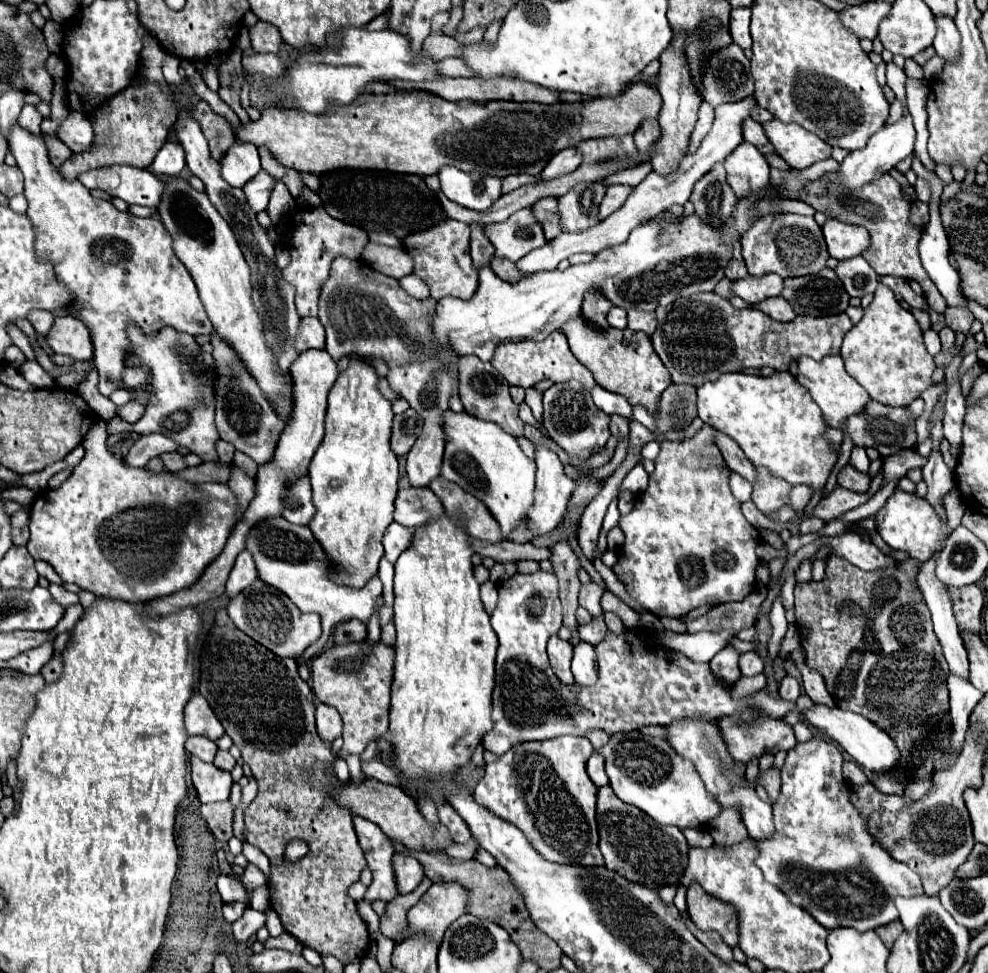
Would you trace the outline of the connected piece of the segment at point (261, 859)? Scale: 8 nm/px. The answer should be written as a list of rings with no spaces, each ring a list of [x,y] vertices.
[[[244,844],[244,850],[242,850],[242,854],[248,858],[248,862],[252,862],[252,864],[256,864],[264,874],[266,874],[266,878],[270,876],[270,864],[268,864],[268,858],[258,850],[258,848],[254,848],[252,844]]]

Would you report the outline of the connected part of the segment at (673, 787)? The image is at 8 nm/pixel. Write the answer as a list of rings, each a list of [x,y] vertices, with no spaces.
[[[638,730],[620,732],[618,736],[610,736],[610,740],[598,748],[598,754],[606,762],[606,774],[614,794],[622,802],[644,810],[660,824],[672,824],[680,830],[700,828],[722,812],[722,806],[706,792],[696,768],[678,756],[664,738],[644,736]]]

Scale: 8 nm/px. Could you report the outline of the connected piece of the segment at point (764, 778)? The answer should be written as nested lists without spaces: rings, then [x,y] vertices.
[[[768,770],[768,772],[760,774],[760,778],[758,778],[758,782],[756,782],[756,784],[768,786],[770,800],[772,800],[773,803],[778,800],[780,795],[780,774],[778,774],[776,770]]]

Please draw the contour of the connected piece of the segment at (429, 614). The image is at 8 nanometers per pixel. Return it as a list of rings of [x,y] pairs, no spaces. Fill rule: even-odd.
[[[444,514],[438,520],[430,520],[424,526],[416,528],[412,546],[400,554],[394,566],[394,622],[396,622],[396,660],[392,676],[392,702],[390,702],[390,742],[394,746],[394,764],[410,782],[428,782],[442,780],[448,774],[458,774],[472,758],[476,746],[482,742],[482,736],[492,728],[492,690],[494,690],[494,658],[498,648],[498,638],[490,626],[490,616],[486,614],[480,600],[480,584],[474,580],[472,572],[472,548],[468,544],[468,534],[460,524]]]

